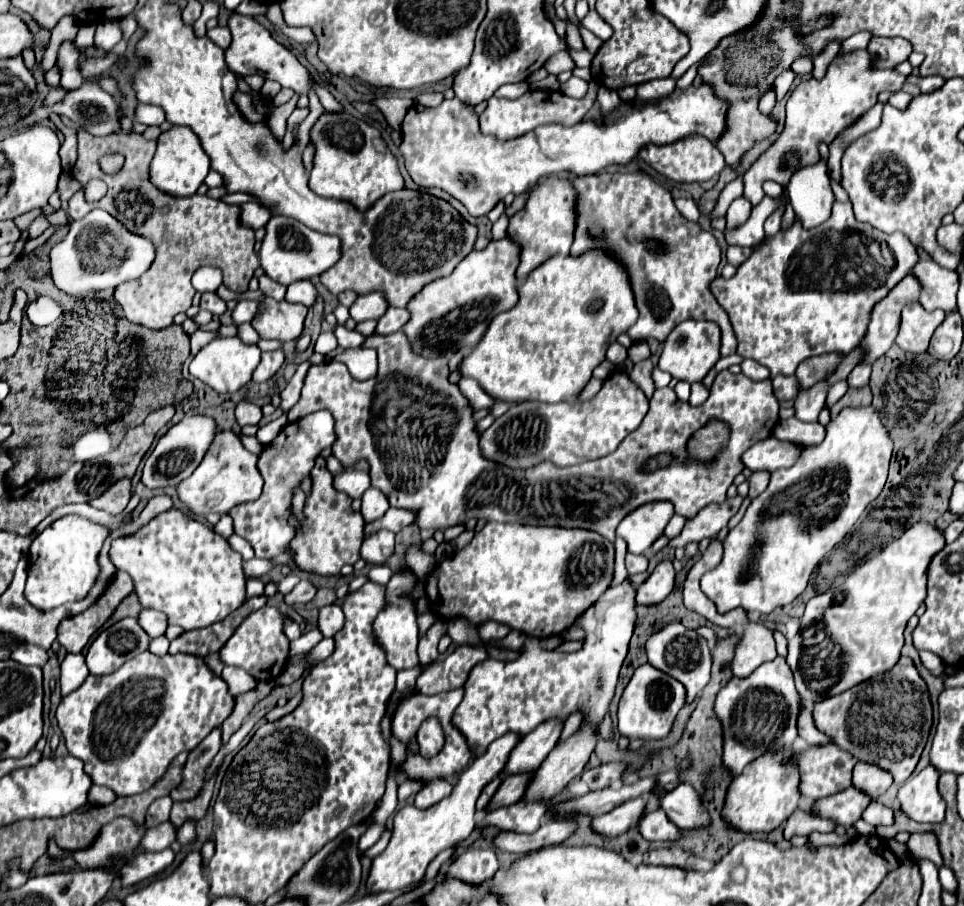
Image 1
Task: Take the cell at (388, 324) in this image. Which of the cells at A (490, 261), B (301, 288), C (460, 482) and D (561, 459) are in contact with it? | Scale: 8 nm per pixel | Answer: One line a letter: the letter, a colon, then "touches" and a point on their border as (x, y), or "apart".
A: touches (408, 318)
B: apart
C: touches (386, 334)
D: apart

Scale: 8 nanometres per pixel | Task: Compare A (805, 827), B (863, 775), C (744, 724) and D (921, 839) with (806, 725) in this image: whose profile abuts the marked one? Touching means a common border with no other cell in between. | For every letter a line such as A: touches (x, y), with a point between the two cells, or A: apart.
A: apart
B: apart
C: touches (797, 723)
D: apart

